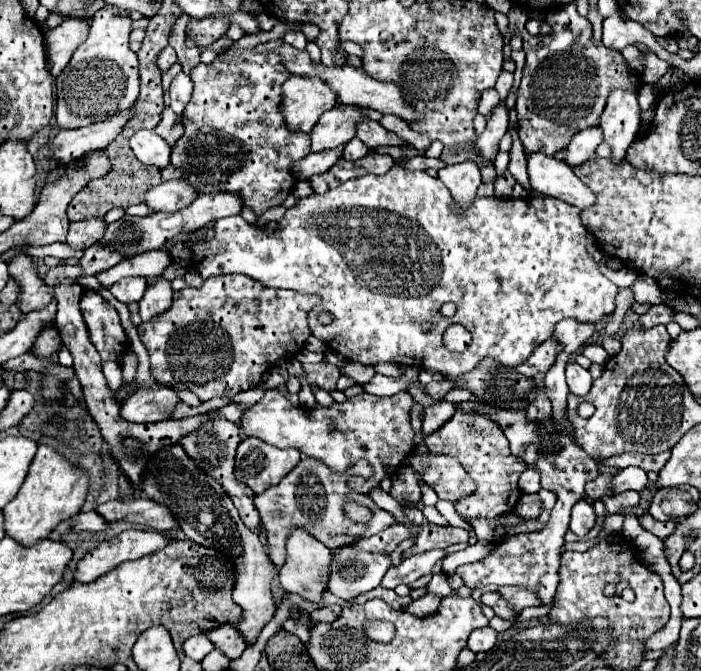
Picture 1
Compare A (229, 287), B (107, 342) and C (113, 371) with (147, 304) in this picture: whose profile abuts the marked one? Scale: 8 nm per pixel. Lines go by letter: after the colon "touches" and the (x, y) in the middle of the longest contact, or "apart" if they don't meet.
A: touches (163, 311)
B: apart
C: apart

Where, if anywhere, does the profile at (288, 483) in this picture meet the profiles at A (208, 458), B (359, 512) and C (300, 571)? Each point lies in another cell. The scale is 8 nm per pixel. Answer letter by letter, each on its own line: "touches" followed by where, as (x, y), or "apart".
A: touches (256, 509)
B: touches (362, 505)
C: touches (309, 534)

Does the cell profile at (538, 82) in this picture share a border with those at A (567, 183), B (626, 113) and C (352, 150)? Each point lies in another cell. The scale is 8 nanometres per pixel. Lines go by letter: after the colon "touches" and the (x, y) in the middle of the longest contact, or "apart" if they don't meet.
A: touches (542, 153)
B: touches (609, 95)
C: apart

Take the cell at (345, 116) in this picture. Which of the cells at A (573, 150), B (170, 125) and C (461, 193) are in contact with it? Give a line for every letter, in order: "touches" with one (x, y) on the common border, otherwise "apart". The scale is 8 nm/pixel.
A: apart
B: apart
C: apart

